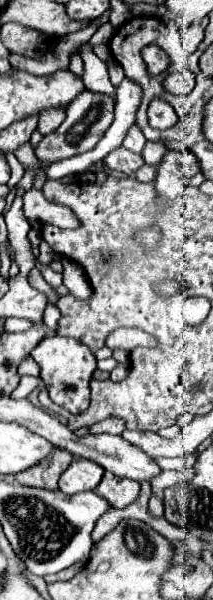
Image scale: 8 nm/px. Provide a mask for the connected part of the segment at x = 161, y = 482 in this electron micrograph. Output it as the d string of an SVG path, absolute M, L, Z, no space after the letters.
M193 468L181 470L181 472L177 472L177 470L165 470L165 472L161 472L161 474L151 482L153 494L159 496L159 498L163 498L163 490L165 490L167 486L175 486L175 484L179 484L179 482L187 482L187 480L193 478L193 476L195 476L195 470L193 470Z

